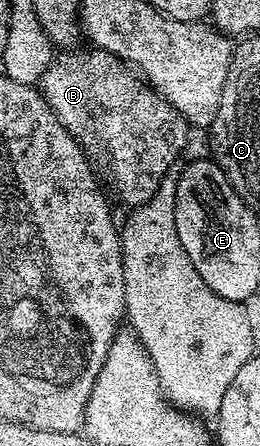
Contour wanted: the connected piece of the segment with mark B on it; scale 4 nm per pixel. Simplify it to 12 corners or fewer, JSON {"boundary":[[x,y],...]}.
{"boundary":[[61,51],[38,88],[135,210],[190,125],[116,56]]}

